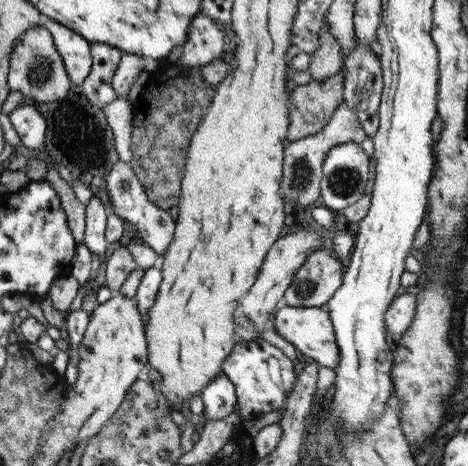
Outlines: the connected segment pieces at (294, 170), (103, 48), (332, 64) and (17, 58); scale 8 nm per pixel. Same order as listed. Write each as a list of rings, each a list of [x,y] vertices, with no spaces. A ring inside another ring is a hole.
[[[342,102],[319,132],[294,140],[285,145],[282,164],[280,194],[282,198],[310,209],[320,198],[321,166],[326,152],[336,144],[346,142],[360,143],[365,137],[357,115]]]
[[[90,44],[91,68],[83,79],[81,94],[87,101],[99,108],[100,111],[117,98],[111,88],[111,79],[117,69],[121,54],[120,50],[107,44]]]
[[[324,22],[319,32],[319,49],[313,52],[309,58],[307,72],[313,81],[321,81],[329,76],[340,73],[341,70],[341,46],[327,30],[328,24]]]
[[[35,26],[15,41],[9,52],[6,83],[9,91],[19,92],[24,98],[33,98],[39,102],[62,100],[68,93],[70,80],[64,70],[49,32],[43,27]]]

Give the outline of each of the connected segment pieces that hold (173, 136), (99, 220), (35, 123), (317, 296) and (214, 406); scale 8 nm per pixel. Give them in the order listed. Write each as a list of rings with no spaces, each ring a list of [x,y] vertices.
[[[182,65],[179,70],[151,74],[150,80],[143,85],[141,95],[130,104],[133,110],[131,170],[146,197],[160,209],[167,211],[172,206],[178,206],[188,142],[214,94],[214,87],[203,82],[199,75],[199,67]]]
[[[97,197],[89,198],[84,205],[84,235],[83,244],[99,258],[103,256],[108,242],[104,237],[107,209]]]
[[[23,104],[21,107],[15,108],[7,116],[21,144],[28,151],[43,151],[41,144],[43,144],[43,134],[45,134],[45,120],[35,108]]]
[[[321,248],[310,252],[294,272],[282,296],[282,304],[289,307],[323,308],[339,288],[343,270],[330,250]]]
[[[222,372],[211,377],[199,395],[202,400],[202,412],[207,421],[225,418],[236,408],[233,383]]]

